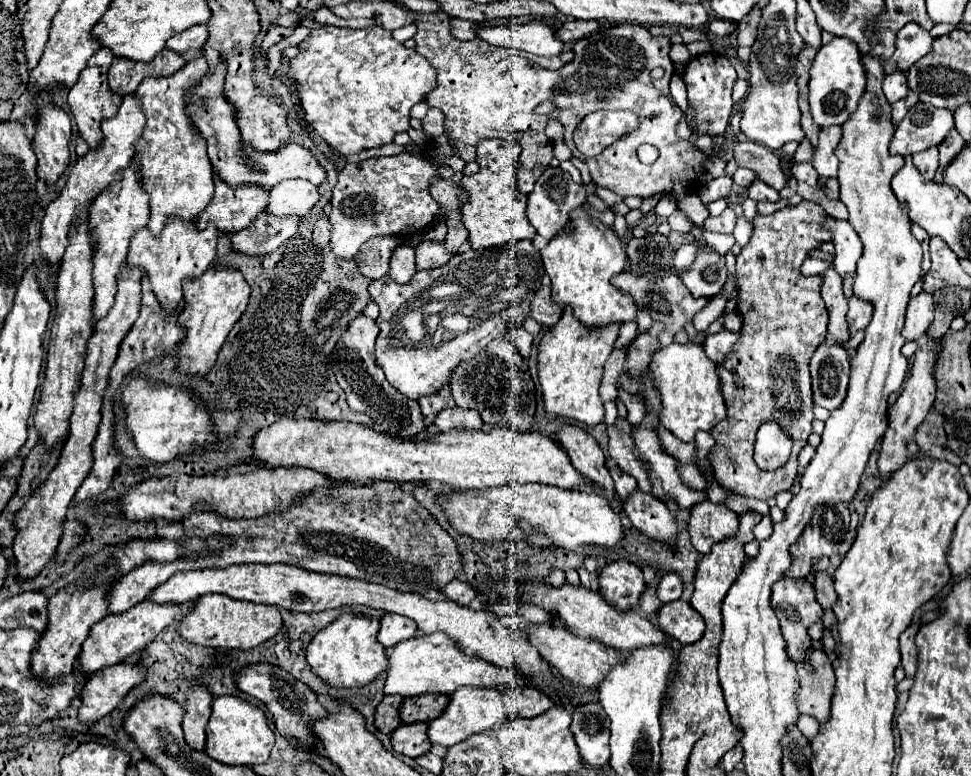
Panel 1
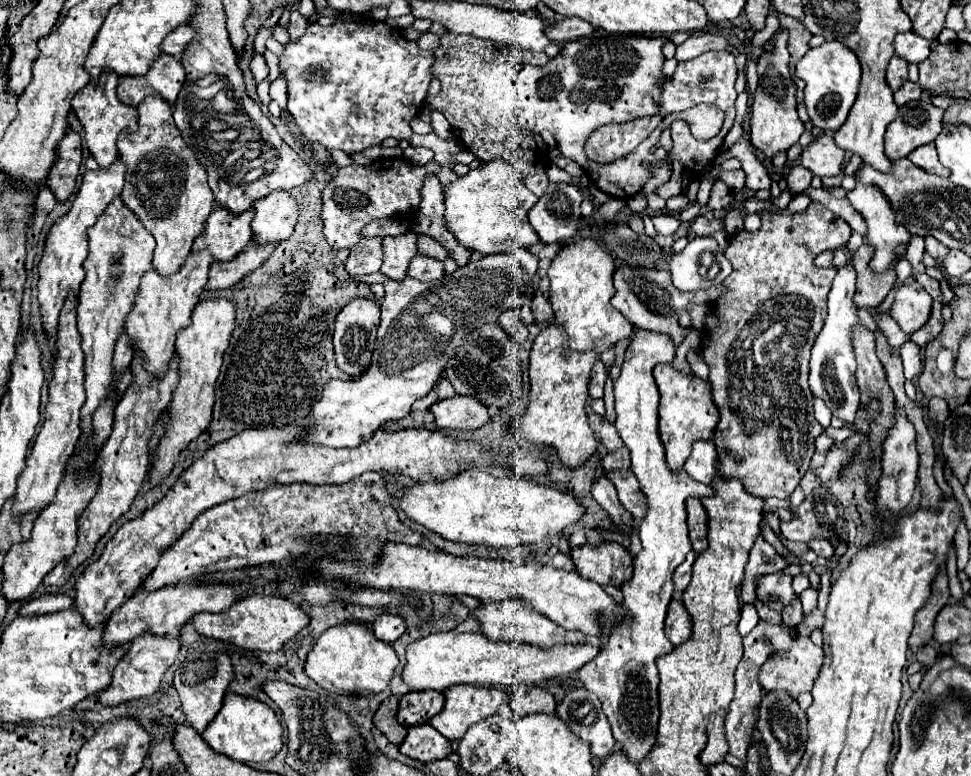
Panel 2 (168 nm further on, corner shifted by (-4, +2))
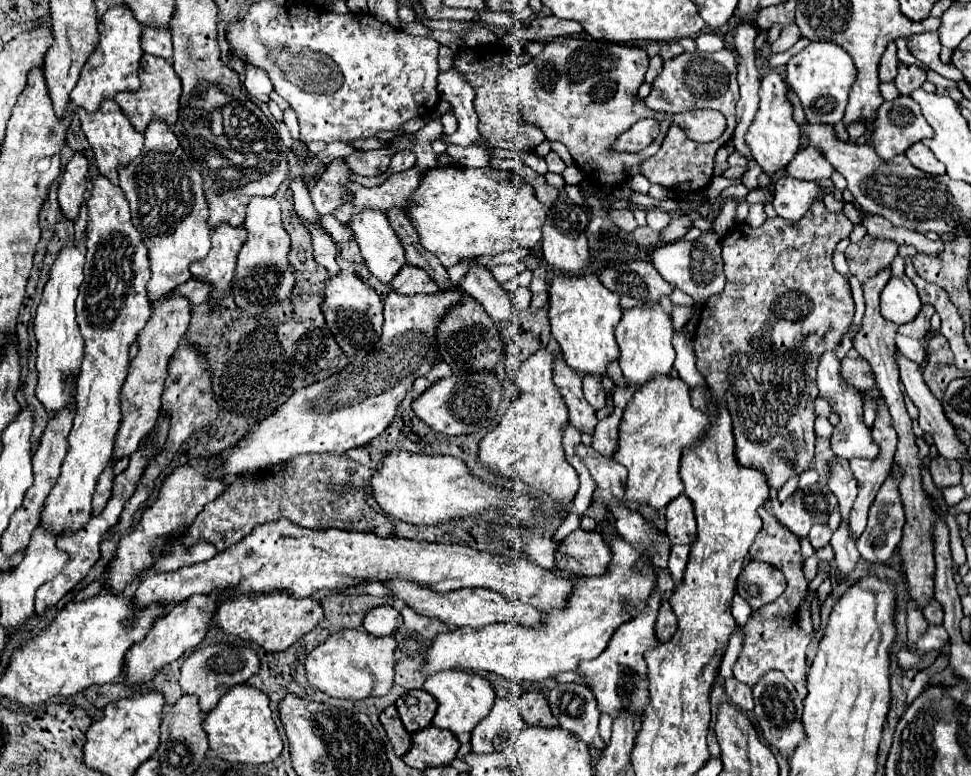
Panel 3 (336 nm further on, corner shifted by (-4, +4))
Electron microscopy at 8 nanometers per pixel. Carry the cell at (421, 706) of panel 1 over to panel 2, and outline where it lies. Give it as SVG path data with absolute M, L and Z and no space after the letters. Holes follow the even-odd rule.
M427 690L427 692L409 692L399 702L397 720L403 726L415 726L429 722L445 704L443 692Z

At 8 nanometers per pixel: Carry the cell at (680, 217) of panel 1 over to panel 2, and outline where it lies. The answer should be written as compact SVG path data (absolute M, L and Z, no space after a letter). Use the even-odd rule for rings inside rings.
M657 214L653 218L653 224L655 224L657 232L665 234L665 236L673 236L679 228L679 220L675 216L669 216L669 214Z

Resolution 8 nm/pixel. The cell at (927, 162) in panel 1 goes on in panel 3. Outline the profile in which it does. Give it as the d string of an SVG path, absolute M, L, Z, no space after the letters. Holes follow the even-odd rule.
M915 142L915 144L905 152L905 156L909 158L909 162L911 162L915 168L919 168L919 170L923 170L923 172L927 172L927 174L935 174L935 176L945 174L945 166L943 166L939 160L935 160L935 156L931 154L931 150L929 150L927 146L923 146L921 142Z

